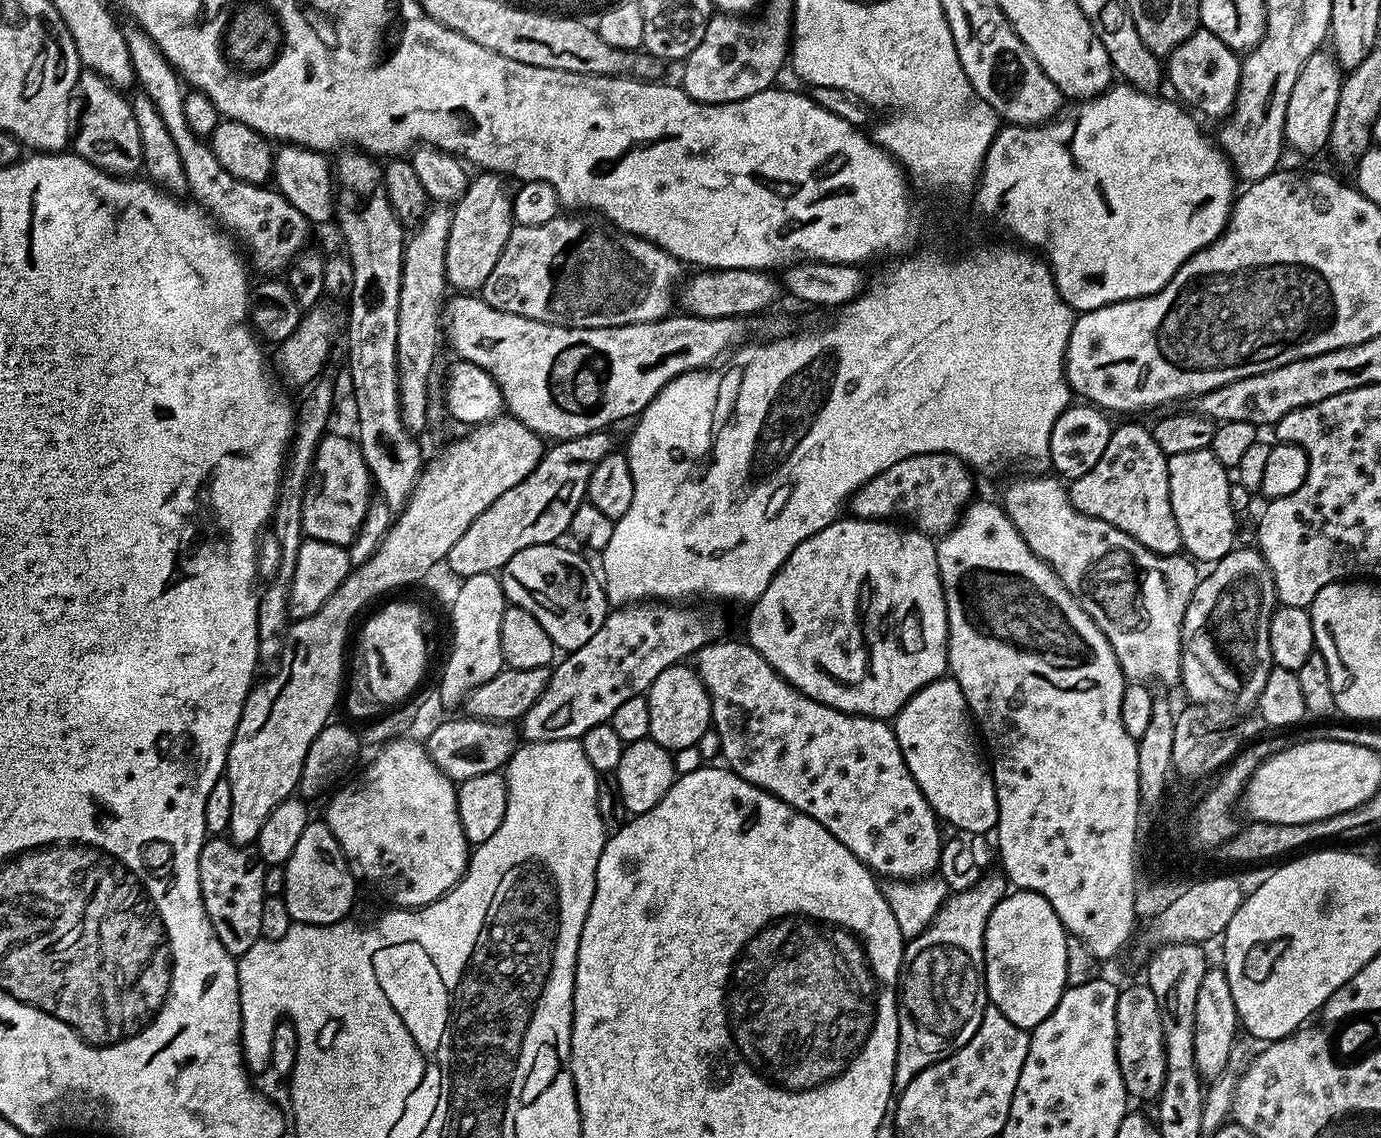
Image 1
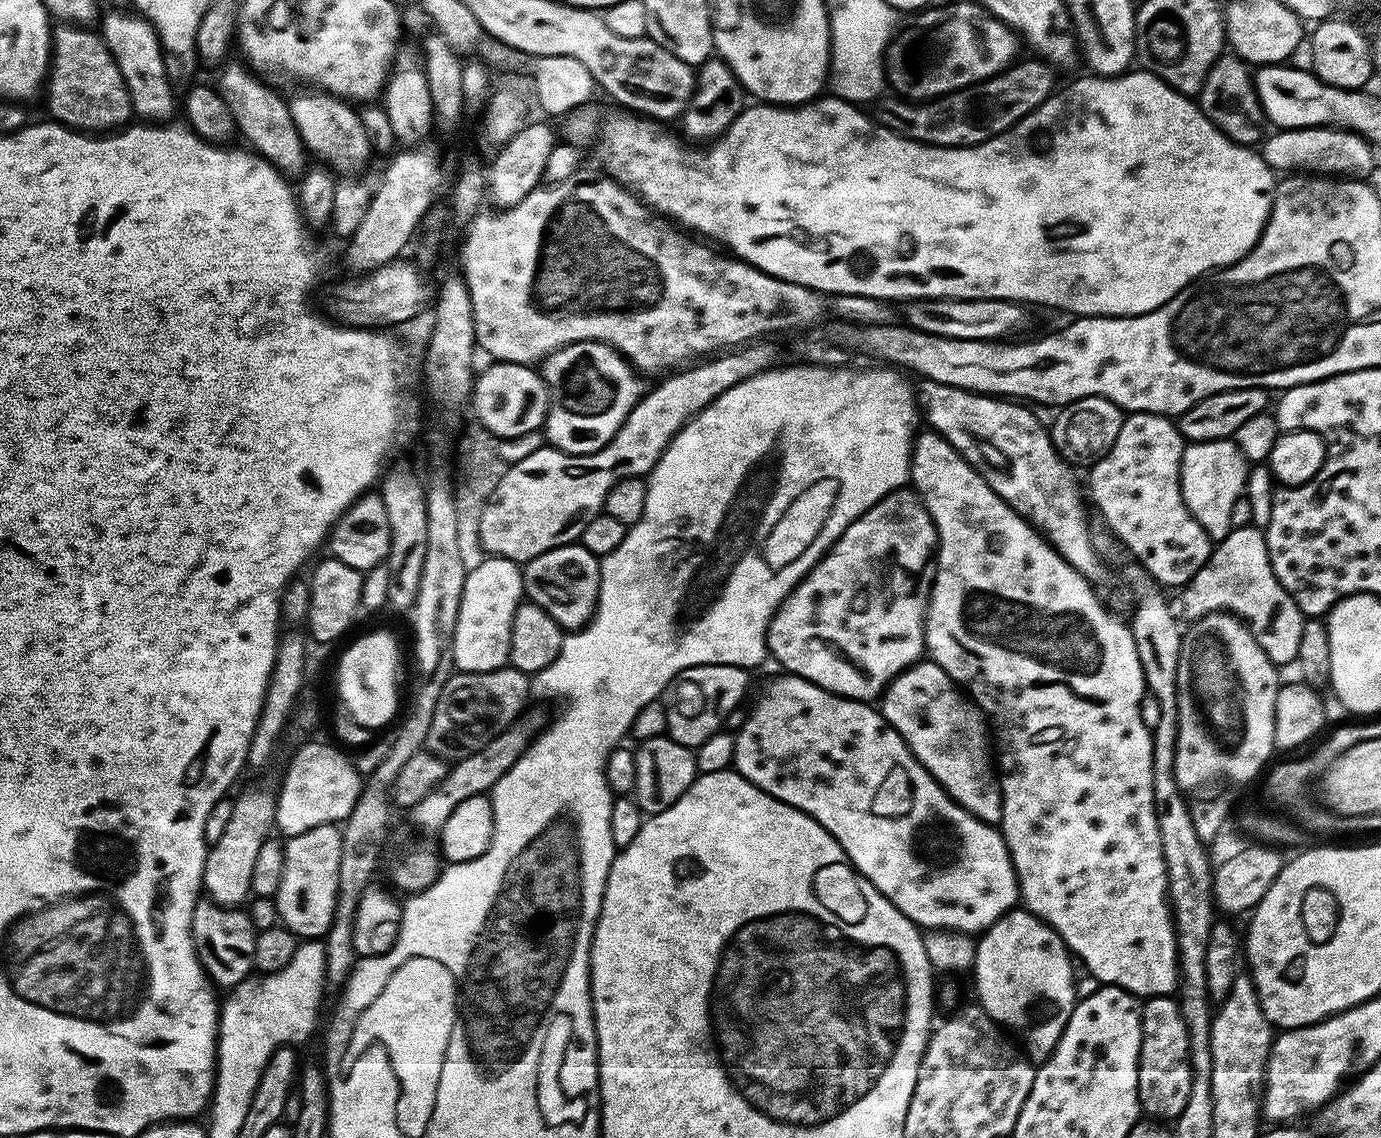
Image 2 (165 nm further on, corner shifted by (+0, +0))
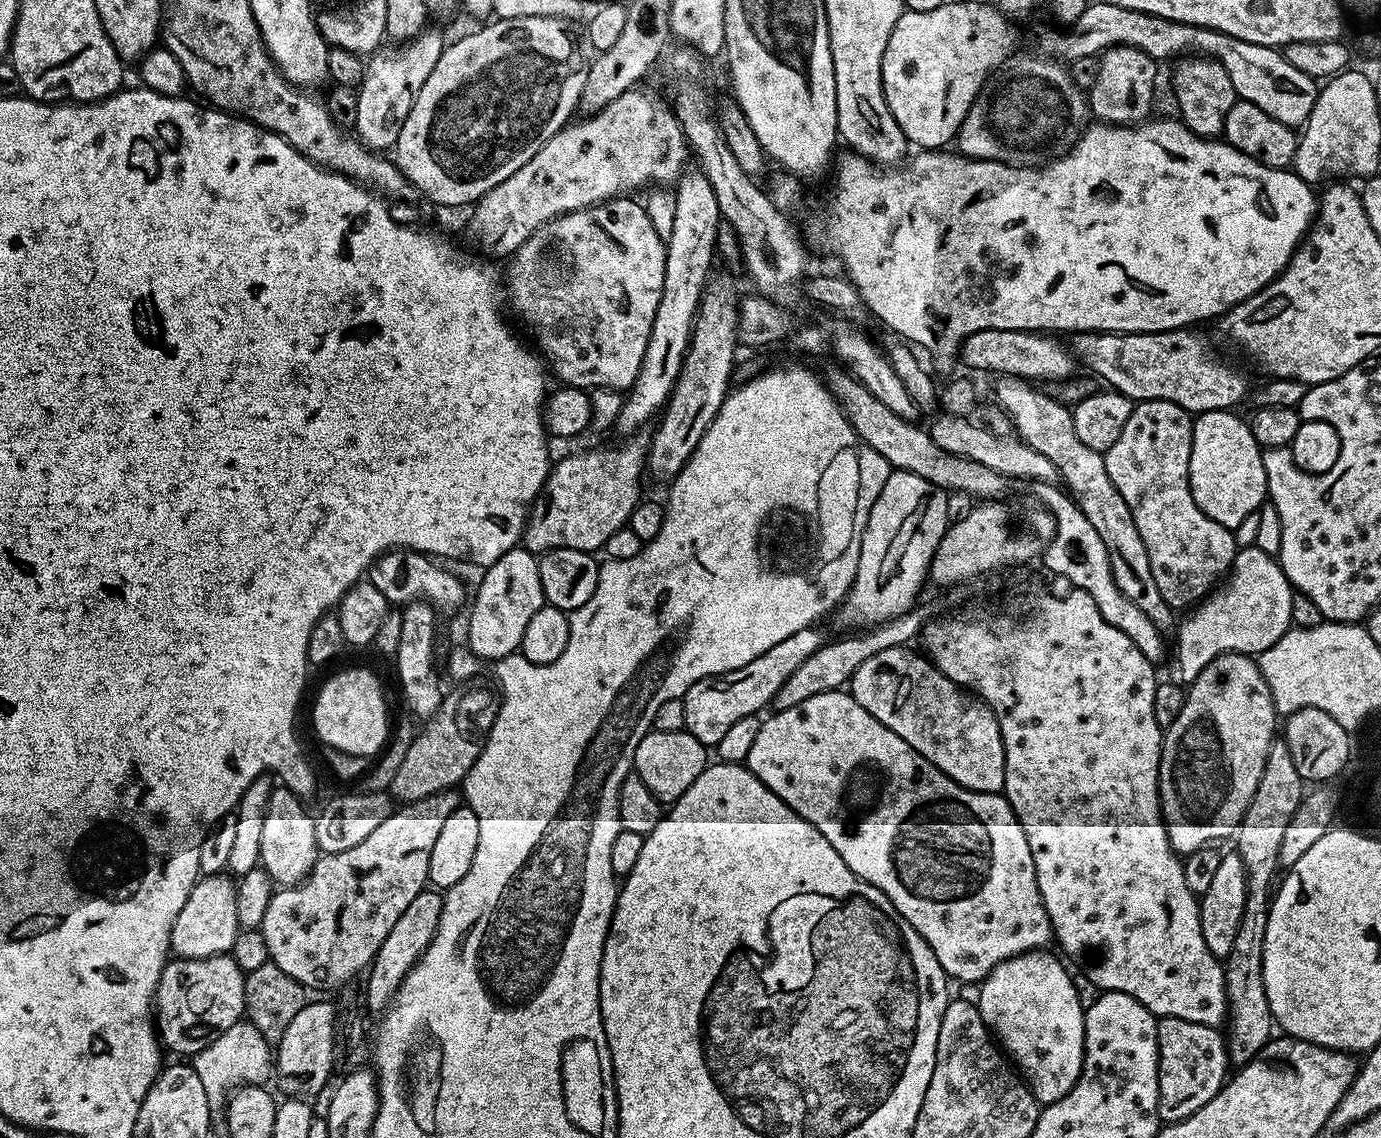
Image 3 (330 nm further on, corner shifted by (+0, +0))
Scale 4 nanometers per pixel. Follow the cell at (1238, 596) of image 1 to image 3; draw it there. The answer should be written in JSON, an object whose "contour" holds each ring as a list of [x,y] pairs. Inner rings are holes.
{"contour":[[[1243,652],[1222,654],[1210,661],[1198,676],[1187,685],[1182,710],[1178,710],[1178,718],[1174,718],[1172,725],[1163,733],[1160,746],[1160,810],[1164,814],[1164,825],[1168,831],[1168,840],[1172,844],[1172,848],[1181,857],[1186,857],[1199,848],[1207,848],[1213,842],[1220,842],[1216,840],[1224,840],[1227,836],[1229,839],[1239,828],[1240,820],[1246,814],[1246,810],[1254,798],[1254,790],[1258,790],[1258,782],[1262,778],[1262,770],[1266,766],[1266,754],[1274,743],[1275,736],[1272,735],[1275,732],[1277,735],[1276,720],[1278,721],[1278,713],[1270,695],[1270,686],[1266,682],[1266,678],[1262,678],[1257,661],[1251,655]]]}

